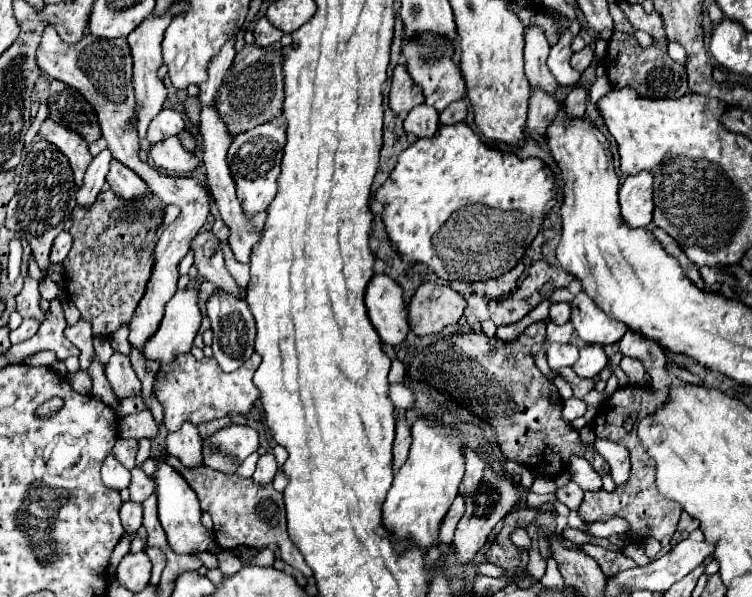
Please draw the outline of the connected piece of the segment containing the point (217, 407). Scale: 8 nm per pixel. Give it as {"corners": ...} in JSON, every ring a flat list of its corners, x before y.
{"corners":[[254,352,252,358,232,374,224,374,216,358,196,360,192,354,180,354,172,364,162,364,154,378,154,396,164,408,166,430,176,432,184,422,198,426,200,422,210,422,230,414,248,414,260,398,260,390,252,384,252,376,260,366,260,360,260,354]]}

